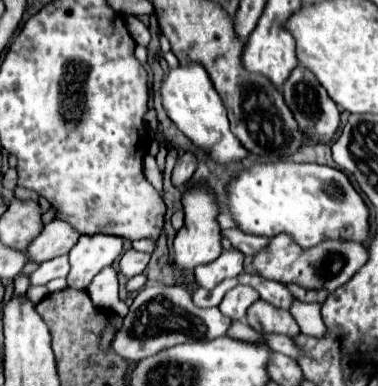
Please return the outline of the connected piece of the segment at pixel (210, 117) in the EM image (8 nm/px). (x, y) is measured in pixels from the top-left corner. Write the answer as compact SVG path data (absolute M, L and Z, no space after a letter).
M190 61L186 65L178 65L178 67L170 69L168 75L162 79L160 95L162 95L162 105L168 113L168 117L172 119L172 123L188 139L192 139L194 145L206 149L212 155L212 159L216 159L220 163L230 163L230 161L244 159L248 155L248 151L232 135L228 117L226 117L226 109L212 85L208 73L204 71L204 67L200 63Z

